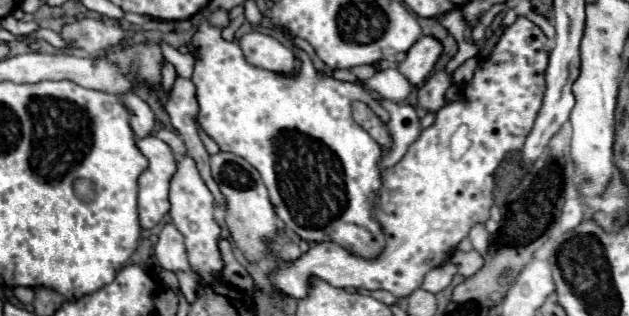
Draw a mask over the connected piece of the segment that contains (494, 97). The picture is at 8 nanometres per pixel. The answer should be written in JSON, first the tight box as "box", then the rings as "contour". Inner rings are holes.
{"box":[270,16,548,300],"contour":[[[518,16],[516,22],[506,28],[490,58],[474,72],[472,80],[462,86],[460,96],[436,112],[434,124],[420,132],[418,140],[408,148],[408,152],[396,166],[382,170],[382,188],[378,192],[378,200],[372,206],[372,218],[382,226],[386,238],[386,246],[378,254],[378,258],[366,260],[354,256],[336,242],[320,242],[306,254],[302,254],[302,258],[294,262],[282,262],[276,272],[270,272],[270,276],[274,278],[274,288],[300,300],[308,294],[308,278],[312,274],[330,282],[336,288],[382,288],[392,292],[396,298],[406,298],[416,288],[420,288],[426,272],[444,264],[444,260],[448,260],[456,250],[458,242],[468,236],[470,228],[476,224],[484,224],[490,218],[496,168],[506,158],[506,154],[522,150],[524,140],[530,134],[536,114],[542,106],[542,96],[546,90],[544,72],[548,66],[544,42],[546,36],[542,34],[542,30],[528,18]]]}

